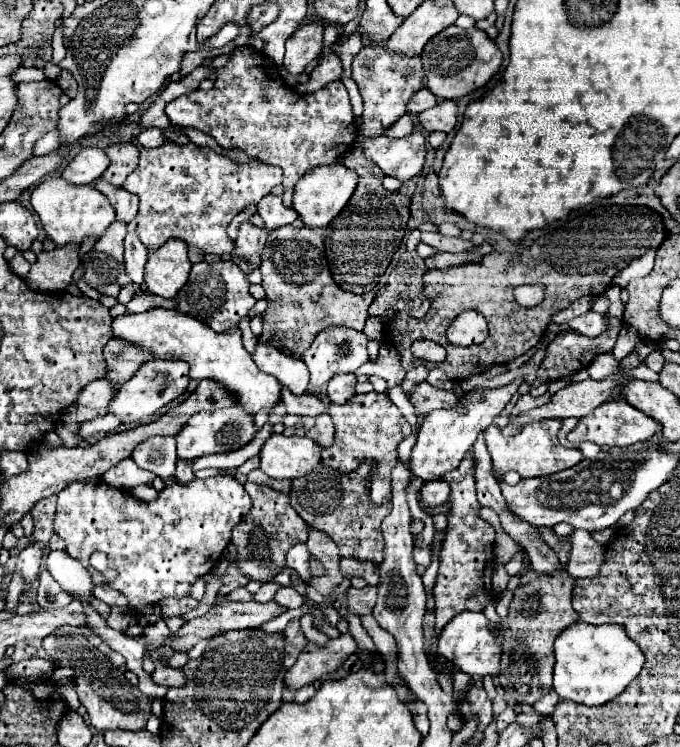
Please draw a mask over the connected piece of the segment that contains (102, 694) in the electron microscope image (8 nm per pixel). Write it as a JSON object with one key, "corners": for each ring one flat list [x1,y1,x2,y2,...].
{"corners":[[81,634,75,636,47,636,43,640,43,648,47,656,59,666,75,668,73,680,77,686,77,694,81,704,87,708,91,726,105,730,143,730,151,716,151,700,139,688,131,688,119,668,115,668,103,652,89,644,89,640]]}

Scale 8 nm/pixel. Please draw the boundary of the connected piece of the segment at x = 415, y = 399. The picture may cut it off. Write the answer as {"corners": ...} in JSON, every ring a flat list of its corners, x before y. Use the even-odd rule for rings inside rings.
{"corners":[[423,382,419,386,415,386,415,394,409,398,413,402,413,406,417,408,419,414,427,416,431,410,437,408,447,408,447,410,455,410,455,406,459,406,459,398,453,392,447,390,439,390,433,388,431,384]]}

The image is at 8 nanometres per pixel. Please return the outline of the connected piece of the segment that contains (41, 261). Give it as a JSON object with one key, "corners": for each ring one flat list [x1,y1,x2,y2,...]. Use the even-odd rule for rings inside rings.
{"corners":[[67,244,67,246,57,246,51,252,41,252,37,262,31,266,27,274,27,284,29,288,37,288,39,292,63,292,71,284,71,276,75,268,79,266,79,244]]}

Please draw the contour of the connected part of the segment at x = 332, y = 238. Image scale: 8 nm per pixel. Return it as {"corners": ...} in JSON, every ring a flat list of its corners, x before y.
{"corners":[[351,150,347,158,343,158,343,164,359,174,359,184,349,204,323,230,323,240,333,280,345,292,363,294,379,284,393,254,401,246,401,240,407,230,411,198,401,192,385,190,383,188,385,174,361,150]]}

